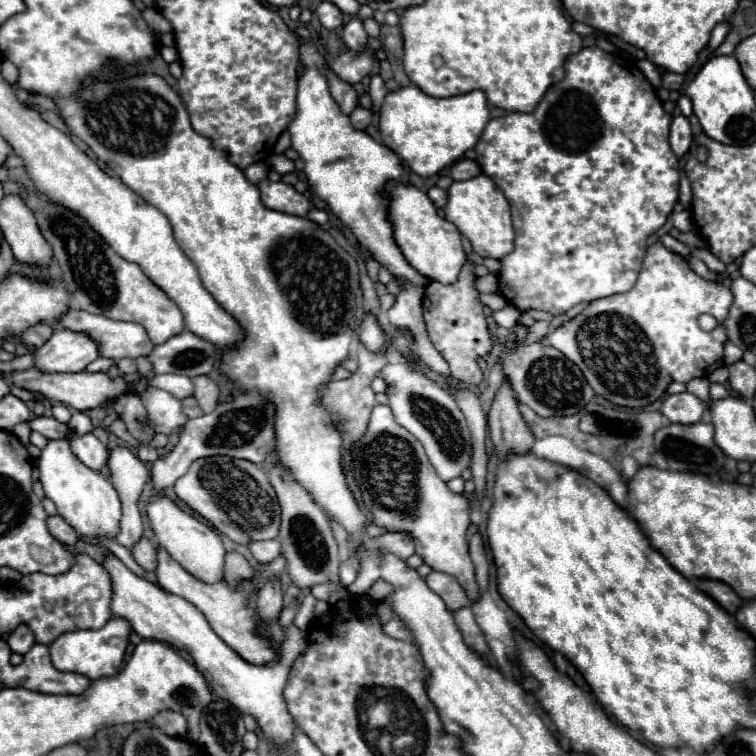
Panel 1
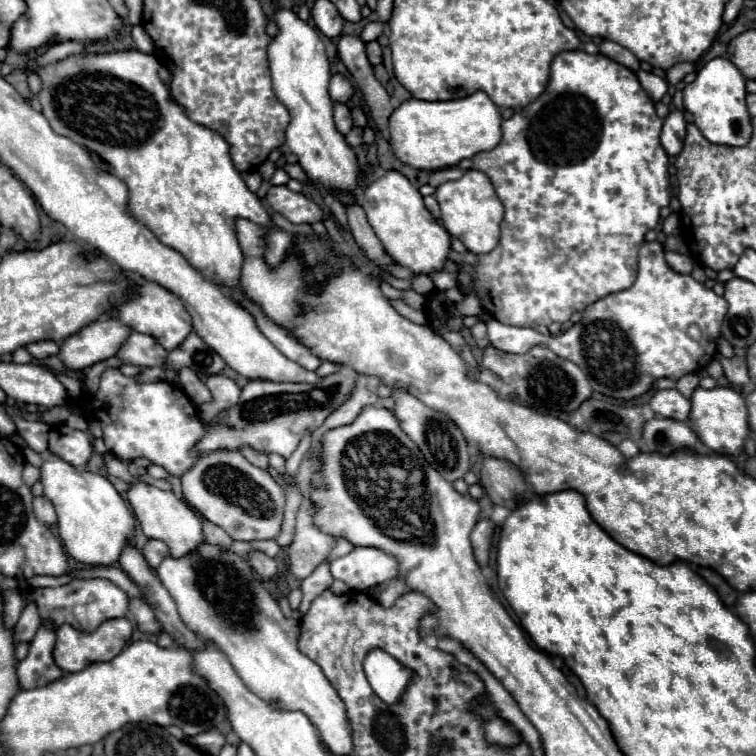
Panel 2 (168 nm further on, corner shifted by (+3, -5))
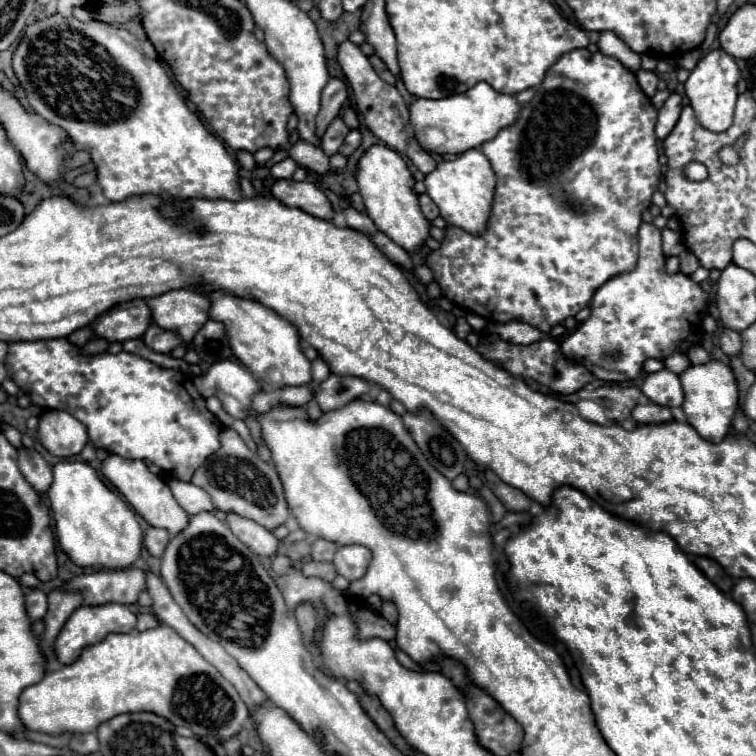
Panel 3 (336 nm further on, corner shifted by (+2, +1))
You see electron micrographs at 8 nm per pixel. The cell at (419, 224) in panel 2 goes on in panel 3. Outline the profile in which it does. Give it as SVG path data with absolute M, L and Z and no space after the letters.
M379 144L371 146L359 160L357 184L359 184L359 194L363 196L365 212L375 222L375 226L407 252L417 252L431 236L429 234L431 222L423 216L419 208L415 180L403 158L387 146L379 146Z

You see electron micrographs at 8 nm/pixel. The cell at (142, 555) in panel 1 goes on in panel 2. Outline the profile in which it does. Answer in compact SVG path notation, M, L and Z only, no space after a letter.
M148 540L142 554L144 554L146 562L150 564L150 568L158 568L162 558L168 556L168 546L164 542L160 542L160 540Z

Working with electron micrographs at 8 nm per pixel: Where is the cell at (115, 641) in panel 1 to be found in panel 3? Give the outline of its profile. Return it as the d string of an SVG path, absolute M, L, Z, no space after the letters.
M123 604L81 606L69 616L59 638L55 640L55 656L59 658L61 664L73 664L85 646L99 642L101 638L105 638L105 634L111 634L111 632L131 632L135 628L135 622L137 622L137 616Z

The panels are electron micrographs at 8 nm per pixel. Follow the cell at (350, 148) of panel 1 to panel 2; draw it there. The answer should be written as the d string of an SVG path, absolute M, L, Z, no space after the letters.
M278 8L274 12L274 22L278 26L278 34L270 40L266 52L276 98L290 112L286 148L298 156L300 166L312 180L324 184L332 194L334 190L340 190L340 202L350 204L360 190L356 178L360 174L368 174L368 168L360 168L354 150L346 144L344 136L336 132L332 120L332 100L328 96L330 64L324 52L324 44L318 32L288 8Z

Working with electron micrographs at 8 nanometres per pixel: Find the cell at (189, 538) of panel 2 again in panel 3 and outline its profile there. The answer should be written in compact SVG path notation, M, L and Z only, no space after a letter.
M111 454L103 462L103 474L127 498L127 502L135 508L135 512L139 516L143 516L143 520L149 526L163 528L171 536L177 534L177 532L181 532L181 530L185 530L189 526L189 514L177 504L177 500L173 498L173 494L171 494L167 483L159 476L151 474L149 467L143 460L127 460L127 458L121 458L121 456Z

